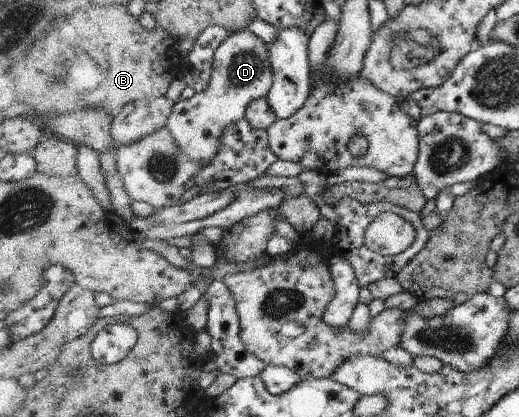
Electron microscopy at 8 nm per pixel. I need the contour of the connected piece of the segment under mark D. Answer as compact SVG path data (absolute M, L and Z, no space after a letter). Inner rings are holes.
M237 31L230 35L216 52L210 87L202 93L196 91L192 98L180 101L174 107L167 127L180 141L180 147L184 147L192 159L202 163L201 169L208 167L220 153L224 129L244 118L252 102L270 93L274 80L268 50L269 45L252 31Z

